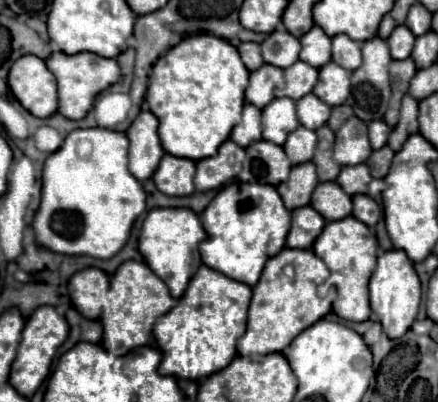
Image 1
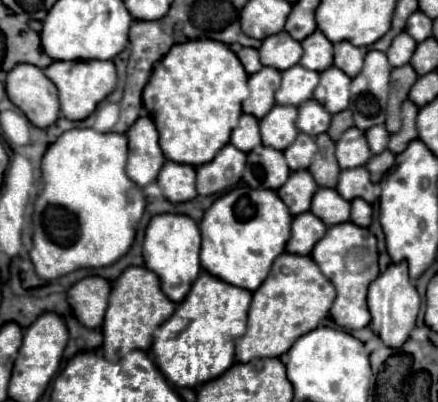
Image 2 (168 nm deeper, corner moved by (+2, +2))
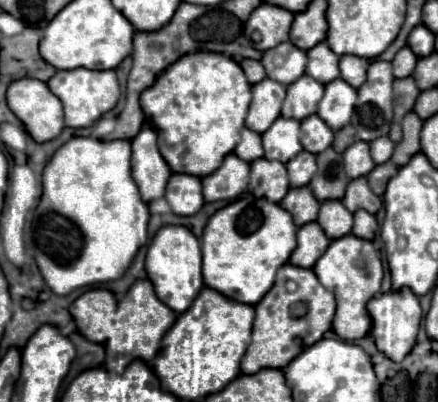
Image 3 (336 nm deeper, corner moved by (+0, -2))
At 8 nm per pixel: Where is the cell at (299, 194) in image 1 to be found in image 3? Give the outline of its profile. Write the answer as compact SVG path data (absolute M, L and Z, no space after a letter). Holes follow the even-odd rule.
M298 187L298 189L288 191L288 195L280 201L280 207L286 209L294 217L296 227L302 227L306 223L316 221L320 203L314 199L308 187Z

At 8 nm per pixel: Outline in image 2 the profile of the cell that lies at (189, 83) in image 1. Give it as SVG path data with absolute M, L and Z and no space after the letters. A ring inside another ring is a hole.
M194 39L174 45L168 55L164 55L160 63L156 63L150 81L142 93L144 107L158 127L160 147L166 159L176 163L188 163L192 167L212 161L216 157L216 151L220 151L220 147L230 141L230 133L242 115L242 101L250 95L246 83L248 73L228 45L216 43L214 39Z

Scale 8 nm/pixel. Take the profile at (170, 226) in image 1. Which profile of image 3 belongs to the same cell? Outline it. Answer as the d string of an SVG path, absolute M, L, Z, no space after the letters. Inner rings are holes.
M180 225L162 227L152 239L146 253L148 279L154 283L154 291L158 299L162 299L162 303L166 303L174 313L186 311L186 307L190 307L198 291L204 287L200 265L202 265L200 243L190 229L180 227Z

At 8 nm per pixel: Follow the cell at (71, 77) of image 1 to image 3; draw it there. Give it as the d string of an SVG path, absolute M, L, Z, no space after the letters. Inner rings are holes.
M72 69L72 71L56 71L56 75L48 81L48 89L62 101L66 127L90 127L104 113L114 109L120 99L120 85L114 71L88 71L88 69Z

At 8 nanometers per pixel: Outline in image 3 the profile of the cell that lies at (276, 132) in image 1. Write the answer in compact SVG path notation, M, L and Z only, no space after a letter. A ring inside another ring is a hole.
M278 117L272 127L262 133L262 145L264 145L264 157L274 159L280 163L288 163L302 151L300 145L300 123L296 119Z

